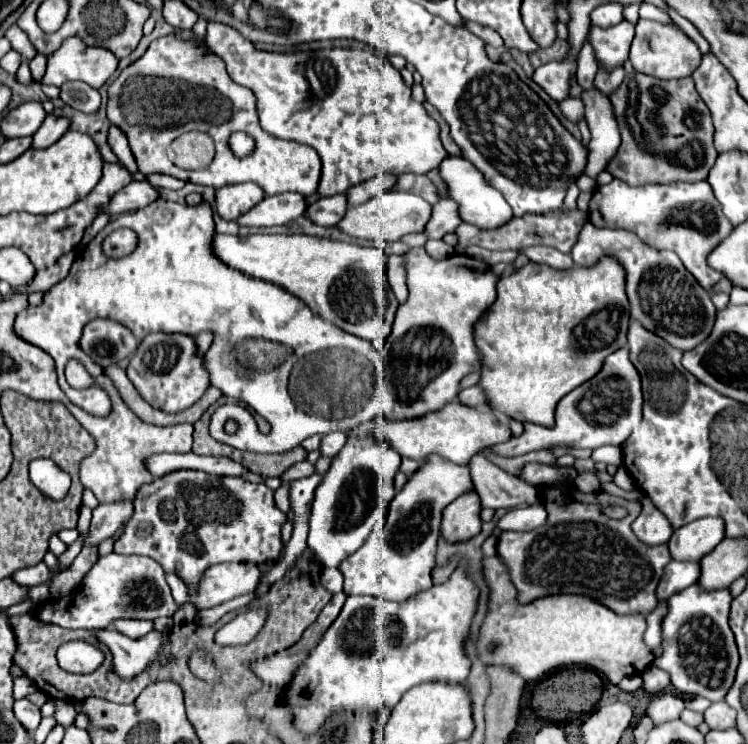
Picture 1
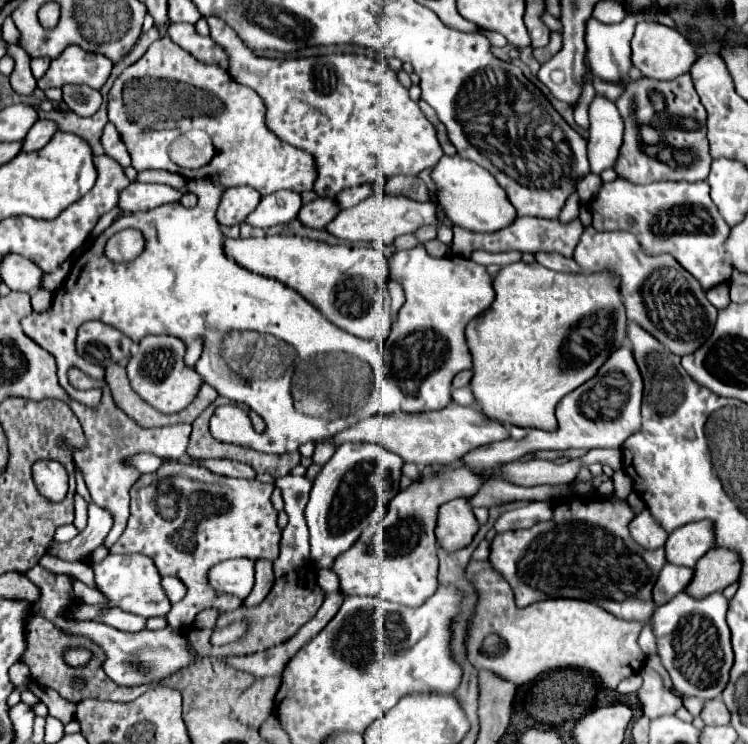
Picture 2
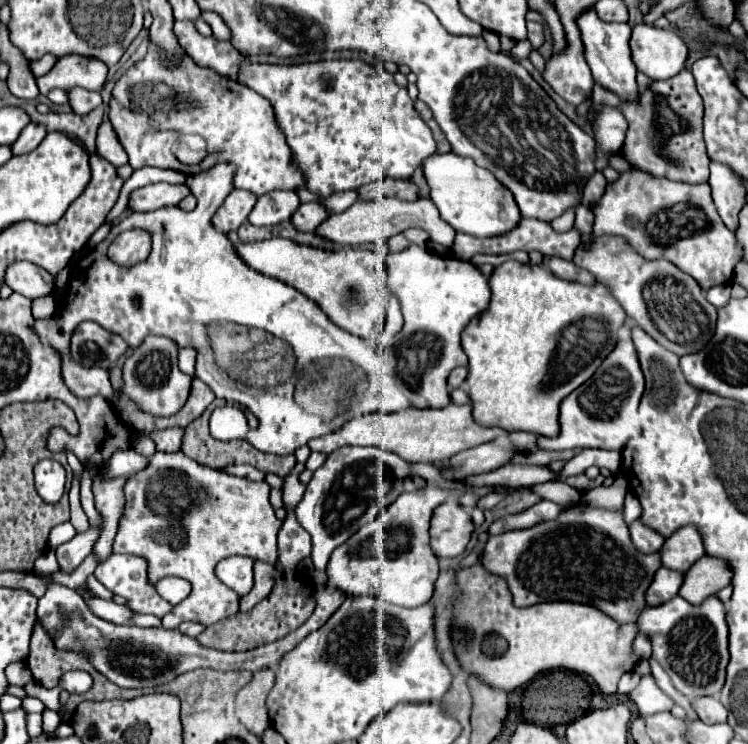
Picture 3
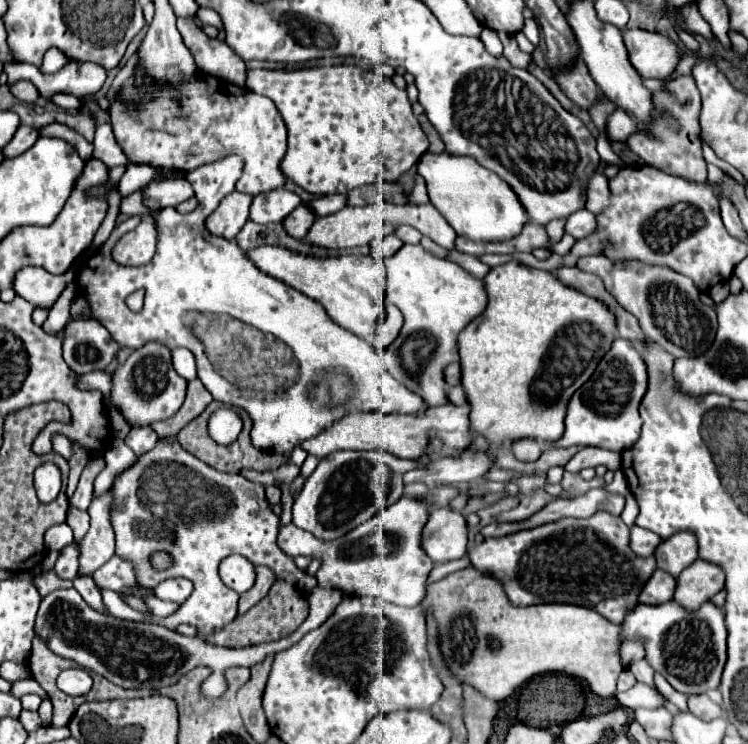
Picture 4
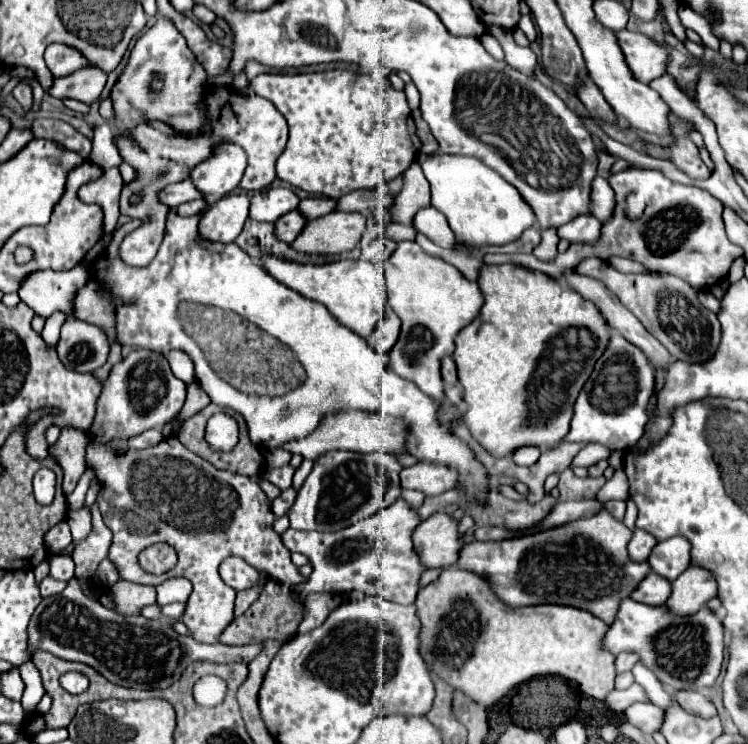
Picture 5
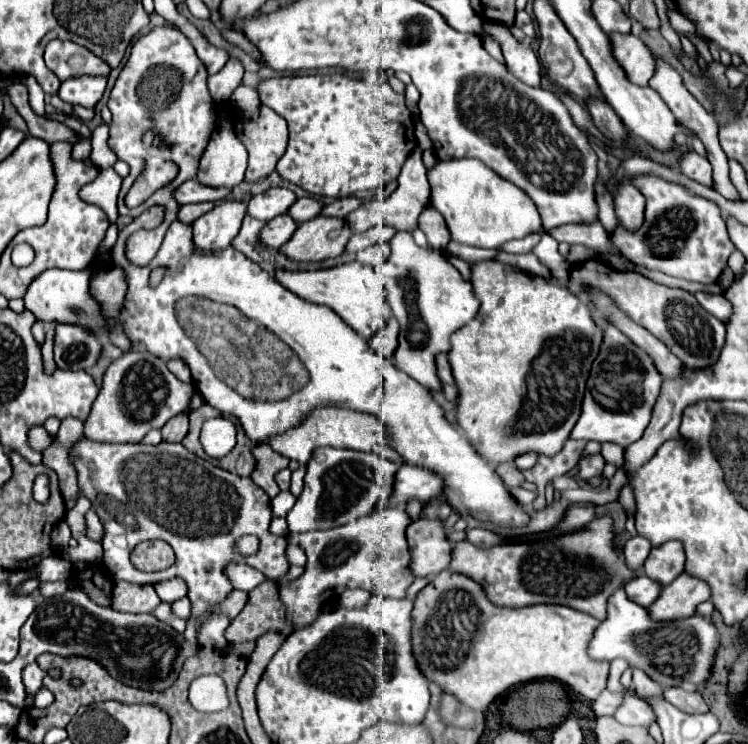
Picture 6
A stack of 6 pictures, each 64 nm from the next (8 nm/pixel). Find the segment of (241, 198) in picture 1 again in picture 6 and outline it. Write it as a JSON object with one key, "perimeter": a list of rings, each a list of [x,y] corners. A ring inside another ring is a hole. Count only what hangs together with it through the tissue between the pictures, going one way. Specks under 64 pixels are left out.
{"perimeter":[[[224,200],[192,224],[192,244],[202,252],[228,248],[238,234],[246,204],[238,200]]]}

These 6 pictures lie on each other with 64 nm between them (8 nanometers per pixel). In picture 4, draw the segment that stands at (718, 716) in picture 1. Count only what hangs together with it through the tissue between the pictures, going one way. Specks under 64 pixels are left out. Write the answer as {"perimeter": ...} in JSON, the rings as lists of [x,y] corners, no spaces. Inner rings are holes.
{"perimeter":[[[692,694],[688,696],[688,710],[698,716],[700,720],[714,720],[722,714],[722,708],[714,704],[706,694]]]}

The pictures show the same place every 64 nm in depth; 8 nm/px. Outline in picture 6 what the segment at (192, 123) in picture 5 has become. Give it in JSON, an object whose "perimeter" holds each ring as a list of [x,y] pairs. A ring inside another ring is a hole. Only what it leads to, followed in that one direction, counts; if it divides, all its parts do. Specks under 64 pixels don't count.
{"perimeter":[[[164,26],[164,28],[154,28],[136,40],[136,44],[132,46],[130,58],[112,88],[112,94],[108,100],[108,108],[112,112],[108,146],[118,156],[118,160],[124,160],[130,166],[130,174],[122,180],[122,190],[118,194],[118,214],[138,218],[146,208],[154,204],[166,206],[166,216],[164,216],[166,220],[158,228],[134,232],[126,244],[128,260],[138,266],[146,266],[156,256],[168,226],[176,220],[180,204],[174,200],[174,188],[178,188],[180,184],[196,176],[198,160],[214,128],[216,112],[214,112],[214,100],[206,86],[206,78],[208,78],[206,66],[196,56],[194,46],[190,46],[190,40],[180,30],[172,26]],[[156,64],[168,66],[170,70],[150,70]],[[148,130],[158,132],[158,136],[162,136],[162,148],[154,146],[150,150],[144,150],[142,132],[148,132]],[[146,152],[158,154],[162,158],[170,158],[172,162],[178,164],[180,172],[176,180],[170,184],[170,192],[156,192],[144,204],[130,210],[124,204],[124,196],[134,184],[134,180],[138,178],[138,174],[142,172]]]}

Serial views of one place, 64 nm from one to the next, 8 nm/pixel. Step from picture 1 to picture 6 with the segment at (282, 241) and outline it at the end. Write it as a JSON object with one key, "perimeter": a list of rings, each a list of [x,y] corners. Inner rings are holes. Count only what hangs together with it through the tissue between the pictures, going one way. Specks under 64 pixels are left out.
{"perimeter":[[[348,262],[342,266],[334,266],[328,270],[316,270],[316,272],[276,272],[276,280],[284,284],[290,292],[300,296],[302,300],[332,308],[342,320],[346,320],[346,324],[350,324],[366,340],[372,340],[374,334],[392,316],[392,310],[386,300],[384,282],[376,274],[376,270],[368,264]]]}

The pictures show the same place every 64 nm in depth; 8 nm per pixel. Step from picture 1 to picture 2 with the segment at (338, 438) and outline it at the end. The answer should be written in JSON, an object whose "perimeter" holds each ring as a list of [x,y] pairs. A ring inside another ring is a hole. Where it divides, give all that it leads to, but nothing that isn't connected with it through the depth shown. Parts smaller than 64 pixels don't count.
{"perimeter":[[[316,444],[316,450],[314,450],[314,454],[312,454],[312,462],[314,464],[326,464],[328,460],[330,460],[330,456],[334,454],[334,446],[332,444]]]}

